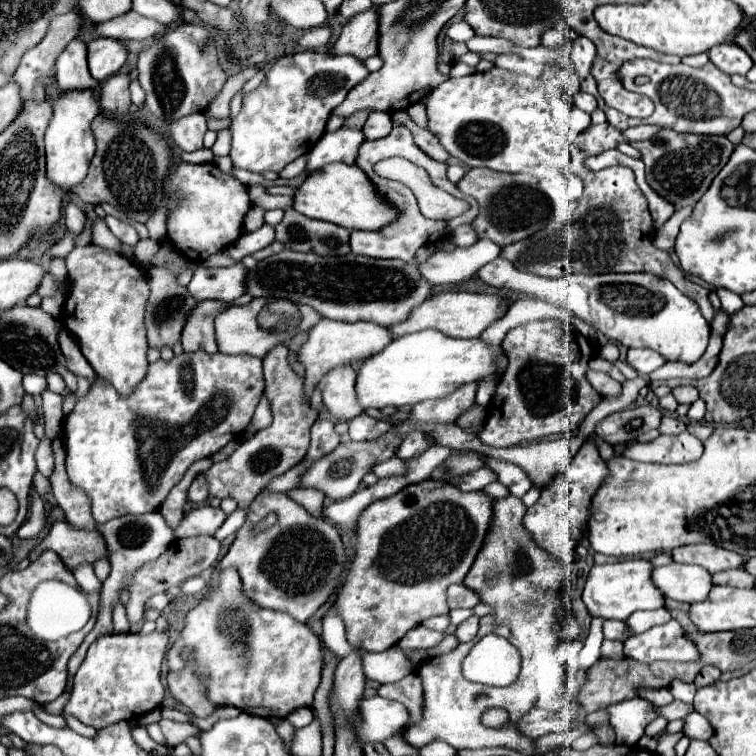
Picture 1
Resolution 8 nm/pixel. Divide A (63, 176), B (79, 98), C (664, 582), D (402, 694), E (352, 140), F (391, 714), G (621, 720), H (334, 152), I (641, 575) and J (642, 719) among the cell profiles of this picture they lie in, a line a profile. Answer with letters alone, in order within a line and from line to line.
A B
C
D
E H
F
G J
I

